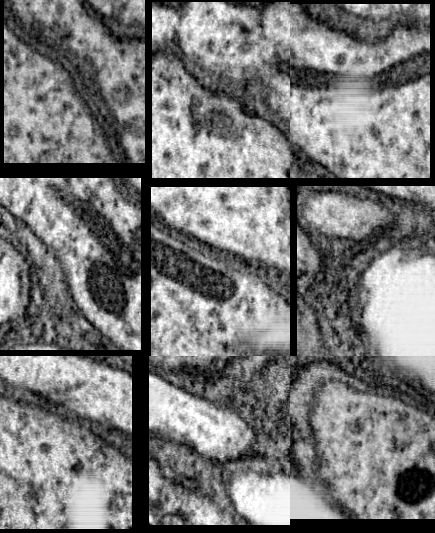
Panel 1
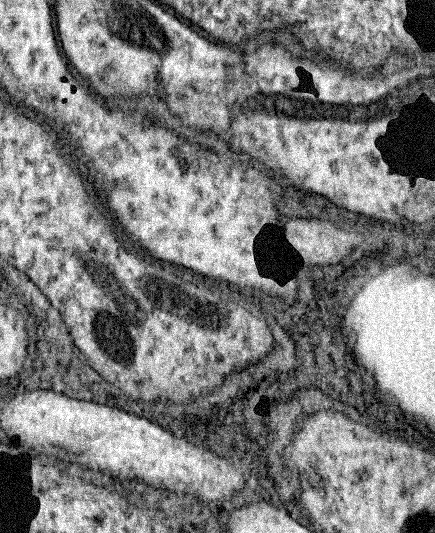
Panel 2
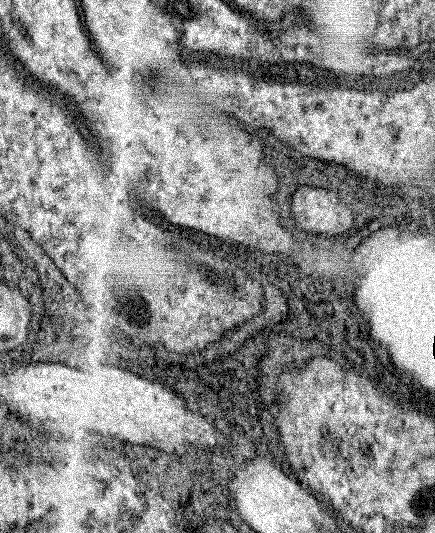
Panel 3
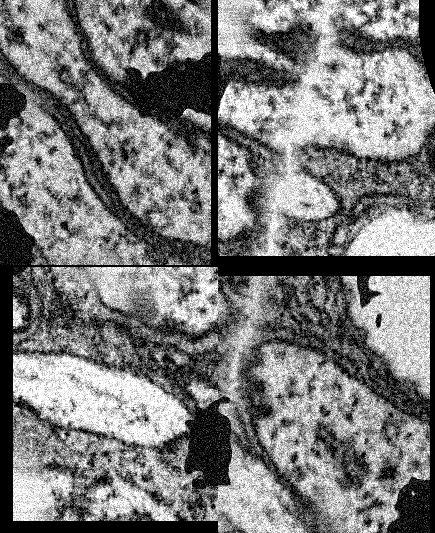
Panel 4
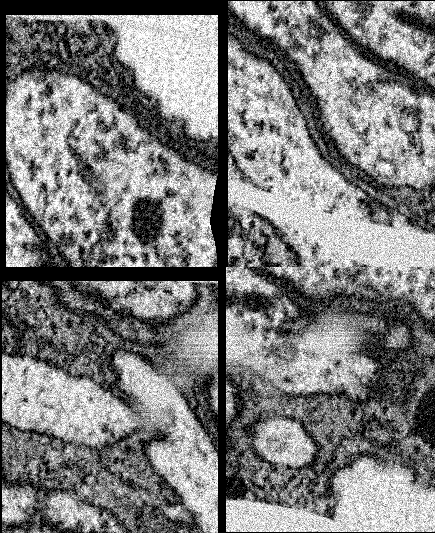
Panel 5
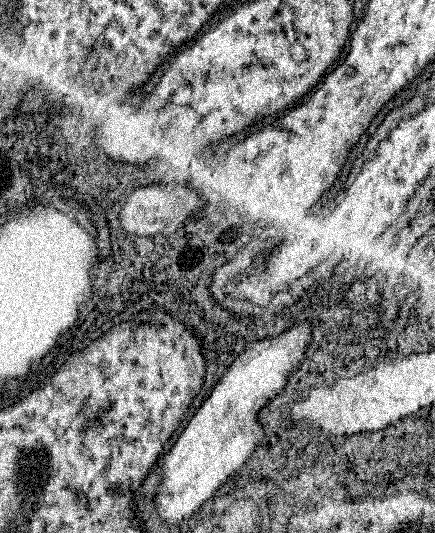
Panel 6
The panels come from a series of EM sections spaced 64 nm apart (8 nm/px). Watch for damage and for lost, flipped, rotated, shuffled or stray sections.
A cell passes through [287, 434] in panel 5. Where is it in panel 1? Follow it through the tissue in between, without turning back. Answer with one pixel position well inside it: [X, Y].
[340, 215]

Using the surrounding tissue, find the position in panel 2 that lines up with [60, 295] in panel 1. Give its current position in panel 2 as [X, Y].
[67, 347]

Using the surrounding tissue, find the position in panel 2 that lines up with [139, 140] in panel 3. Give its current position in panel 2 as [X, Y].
[123, 177]

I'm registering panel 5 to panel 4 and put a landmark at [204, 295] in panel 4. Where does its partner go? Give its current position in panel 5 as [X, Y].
[169, 302]

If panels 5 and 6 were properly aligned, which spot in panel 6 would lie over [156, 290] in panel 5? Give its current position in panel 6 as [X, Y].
[249, 285]

